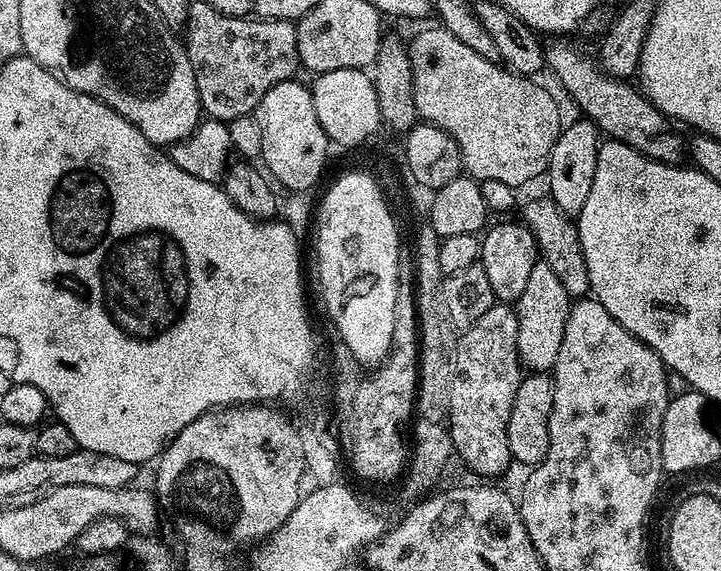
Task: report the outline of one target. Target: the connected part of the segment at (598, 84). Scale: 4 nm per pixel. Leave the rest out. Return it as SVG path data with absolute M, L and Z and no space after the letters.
M556 38L551 45L546 48L546 68L556 75L556 80L576 99L576 104L581 108L583 115L591 120L605 137L613 140L621 140L626 146L638 150L649 160L661 160L664 164L680 164L683 156L686 156L686 140L683 140L676 132L671 132L670 121L667 116L660 113L657 108L651 104L648 97L635 87L631 88L628 80L613 80L608 73L600 67L595 55L587 56L576 44L571 44L571 39Z

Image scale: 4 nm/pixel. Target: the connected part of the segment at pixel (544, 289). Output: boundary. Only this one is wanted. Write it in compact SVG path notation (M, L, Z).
M537 259L534 270L522 294L514 302L518 318L518 354L521 365L528 372L551 373L558 362L558 350L566 330L566 318L570 307L570 298L566 294L562 281L550 270L547 260Z

